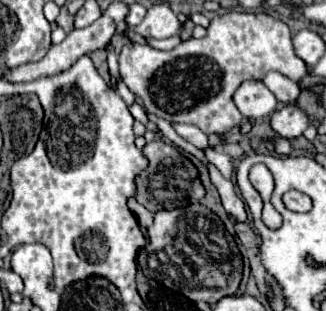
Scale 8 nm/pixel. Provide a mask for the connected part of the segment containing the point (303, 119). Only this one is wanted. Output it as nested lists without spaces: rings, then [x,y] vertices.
[[[284,105],[284,107],[276,109],[272,115],[274,131],[286,139],[294,139],[294,137],[302,135],[308,125],[310,125],[310,117],[298,105]]]

